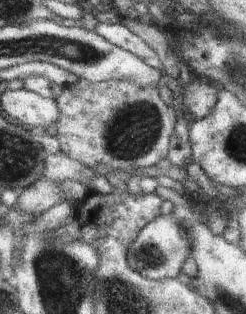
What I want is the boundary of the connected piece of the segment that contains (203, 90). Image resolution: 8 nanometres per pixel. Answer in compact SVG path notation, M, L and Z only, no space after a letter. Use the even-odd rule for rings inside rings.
M194 77L194 81L189 86L184 87L184 104L189 110L190 119L201 120L205 116L209 116L215 103L217 102L217 88L200 81Z

